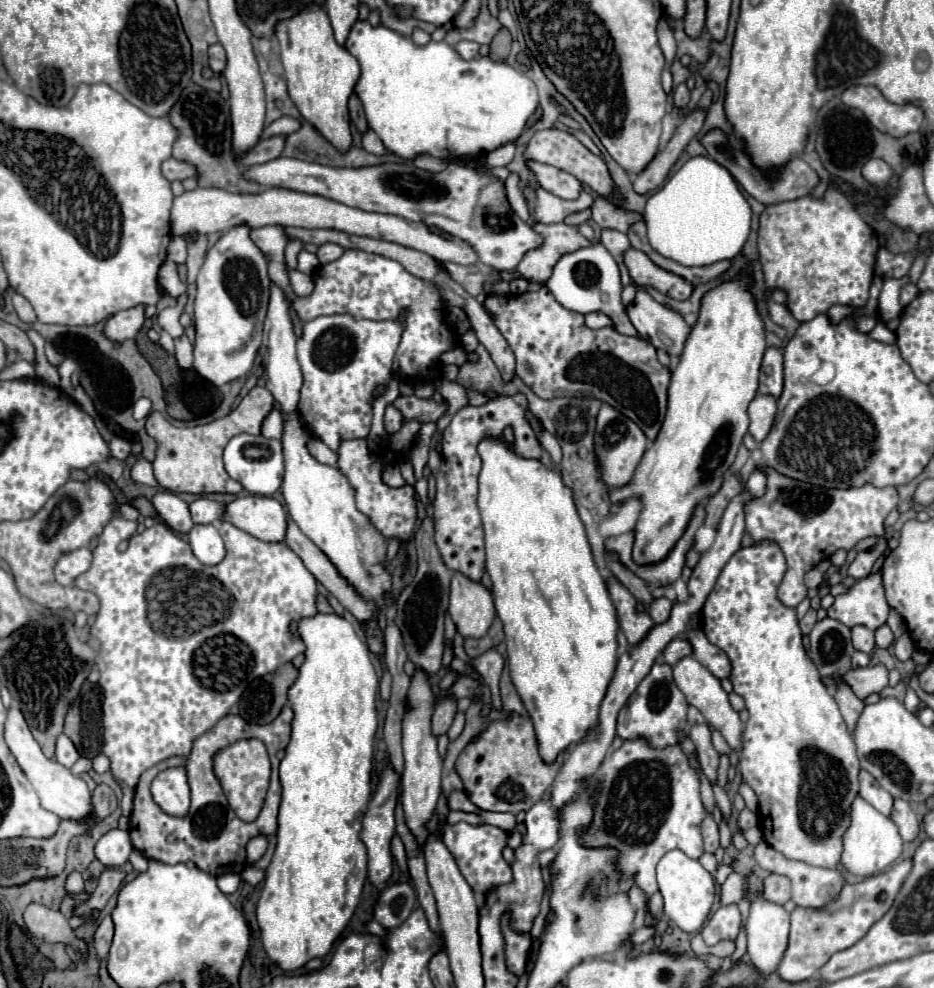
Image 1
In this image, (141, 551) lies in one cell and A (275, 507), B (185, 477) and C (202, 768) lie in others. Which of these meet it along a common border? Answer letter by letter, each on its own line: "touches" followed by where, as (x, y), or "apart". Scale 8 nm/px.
A: touches (251, 534)
B: apart
C: touches (181, 754)

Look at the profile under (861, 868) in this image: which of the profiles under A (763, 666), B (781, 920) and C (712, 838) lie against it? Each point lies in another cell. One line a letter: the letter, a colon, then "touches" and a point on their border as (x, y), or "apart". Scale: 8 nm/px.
A: touches (847, 826)
B: apart
C: apart

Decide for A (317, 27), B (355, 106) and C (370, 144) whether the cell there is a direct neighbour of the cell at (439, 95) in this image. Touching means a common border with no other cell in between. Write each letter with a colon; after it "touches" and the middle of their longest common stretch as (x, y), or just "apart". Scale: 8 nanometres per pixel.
A: touches (358, 64)
B: touches (362, 108)
C: touches (379, 139)

